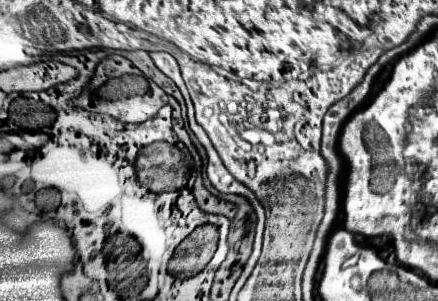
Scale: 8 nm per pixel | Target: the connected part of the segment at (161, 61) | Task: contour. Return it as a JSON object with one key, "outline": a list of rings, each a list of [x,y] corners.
{"outline":[[[151,52],[151,58],[153,58],[155,66],[157,66],[165,76],[169,76],[169,78],[177,84],[177,88],[181,90],[181,94],[187,94],[187,88],[185,88],[185,82],[183,82],[183,78],[181,78],[177,60],[175,60],[169,52]]]}

